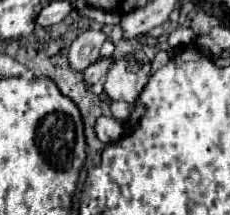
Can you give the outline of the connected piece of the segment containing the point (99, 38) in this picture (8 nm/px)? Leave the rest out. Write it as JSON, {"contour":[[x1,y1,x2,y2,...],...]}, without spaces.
{"contour":[[83,31,69,47,67,51,67,63,73,71,83,71,87,69,91,63,95,63,95,59,99,57,99,49,105,41,105,33,103,31]]}

